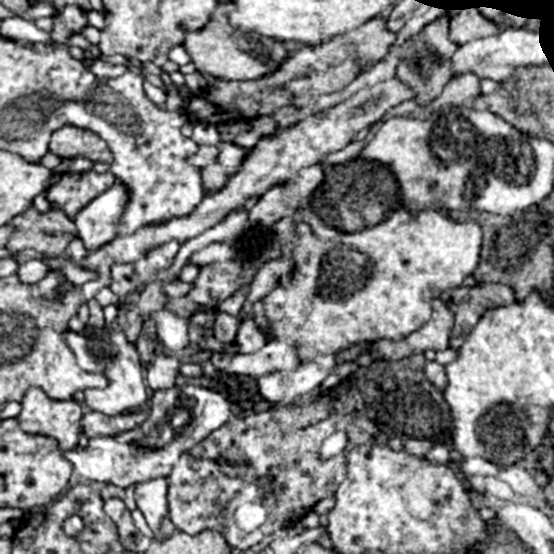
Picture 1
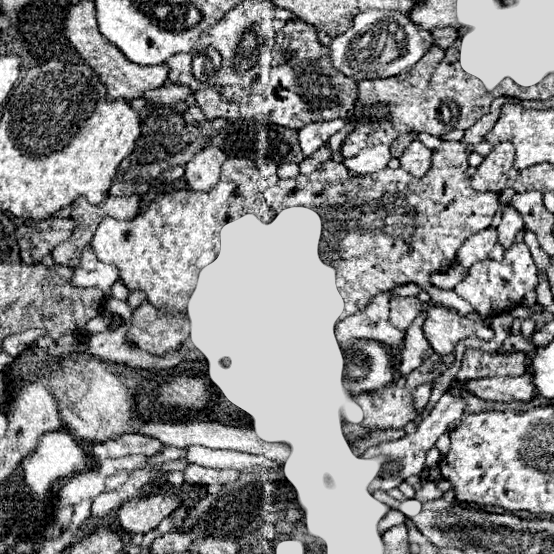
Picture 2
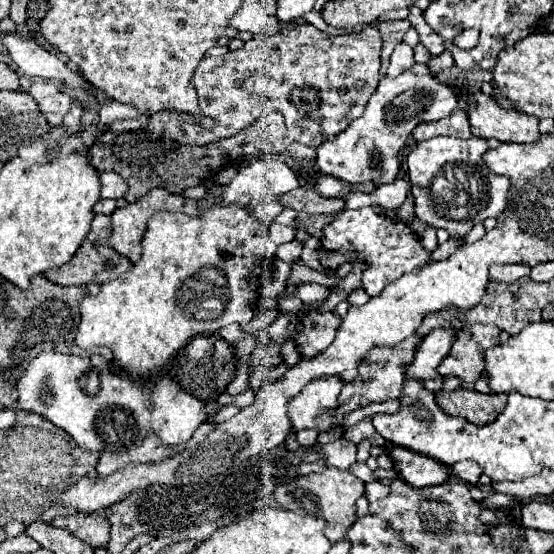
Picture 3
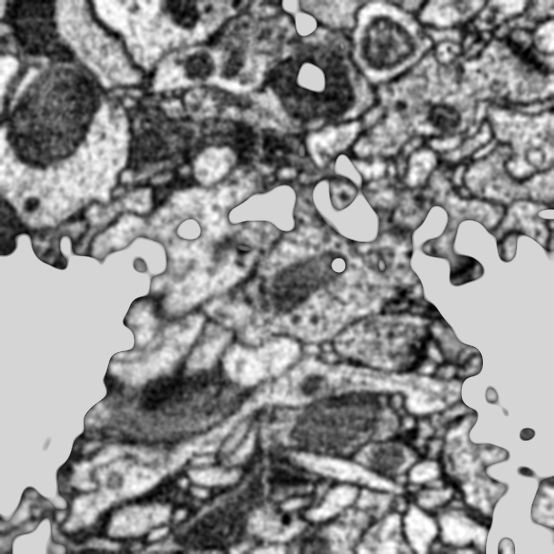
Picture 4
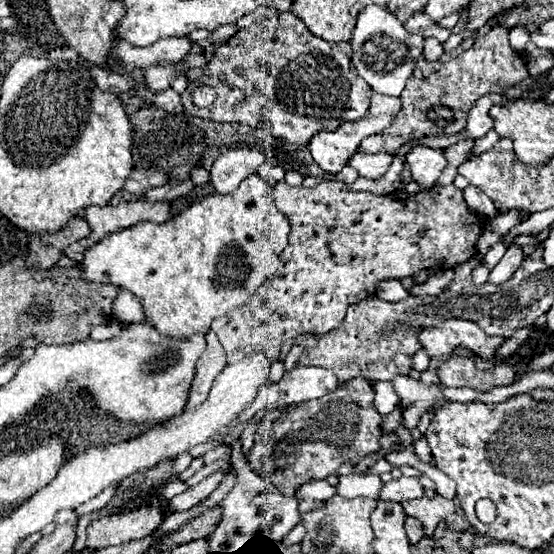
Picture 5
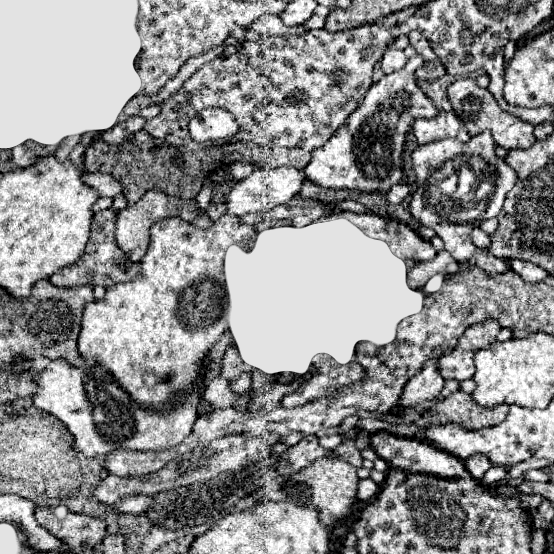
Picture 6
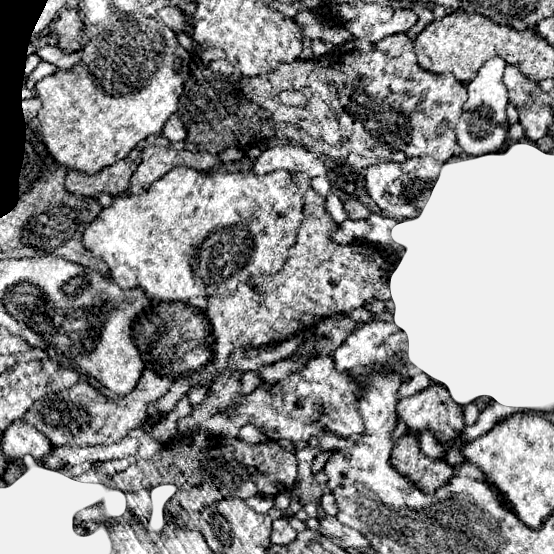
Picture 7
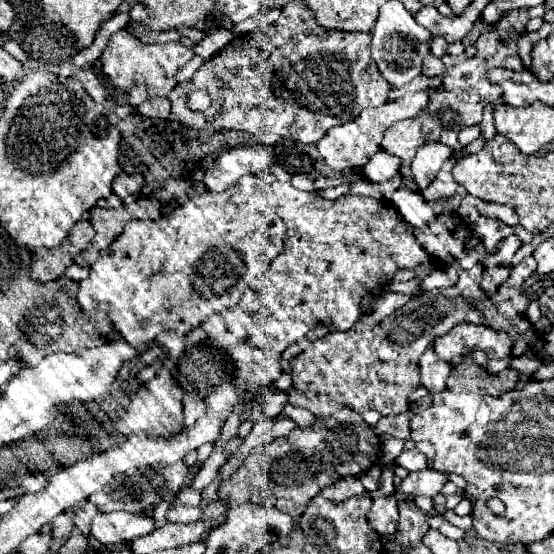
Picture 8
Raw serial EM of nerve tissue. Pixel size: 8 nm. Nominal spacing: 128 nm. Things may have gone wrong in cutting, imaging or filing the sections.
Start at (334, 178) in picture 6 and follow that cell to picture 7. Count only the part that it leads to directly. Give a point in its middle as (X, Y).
(408, 190)

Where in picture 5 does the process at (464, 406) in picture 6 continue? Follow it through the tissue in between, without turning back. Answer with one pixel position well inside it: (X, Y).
(461, 373)

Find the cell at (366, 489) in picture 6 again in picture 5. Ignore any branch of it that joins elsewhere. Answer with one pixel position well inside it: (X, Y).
(392, 548)

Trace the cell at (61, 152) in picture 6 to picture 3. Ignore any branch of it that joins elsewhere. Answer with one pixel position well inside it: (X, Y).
(72, 122)

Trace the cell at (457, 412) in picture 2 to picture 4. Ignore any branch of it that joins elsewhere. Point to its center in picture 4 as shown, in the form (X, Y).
(393, 458)

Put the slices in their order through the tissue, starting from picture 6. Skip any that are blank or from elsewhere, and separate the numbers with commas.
6, 3, 1, 7, 8, 5, 4, 2

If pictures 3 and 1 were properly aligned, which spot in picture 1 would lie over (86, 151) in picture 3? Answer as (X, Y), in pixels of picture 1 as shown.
(465, 418)

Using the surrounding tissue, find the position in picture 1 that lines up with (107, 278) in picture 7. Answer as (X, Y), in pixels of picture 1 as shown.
(443, 216)

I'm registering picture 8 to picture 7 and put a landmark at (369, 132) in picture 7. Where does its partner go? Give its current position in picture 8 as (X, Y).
(306, 104)

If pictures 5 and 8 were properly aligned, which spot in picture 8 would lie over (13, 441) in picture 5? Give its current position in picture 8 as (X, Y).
(18, 443)

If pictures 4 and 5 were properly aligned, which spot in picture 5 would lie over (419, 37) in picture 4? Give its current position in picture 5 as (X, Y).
(409, 41)

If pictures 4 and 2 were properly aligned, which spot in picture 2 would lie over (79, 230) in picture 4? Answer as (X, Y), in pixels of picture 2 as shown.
(71, 232)

